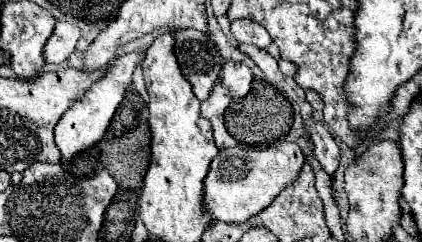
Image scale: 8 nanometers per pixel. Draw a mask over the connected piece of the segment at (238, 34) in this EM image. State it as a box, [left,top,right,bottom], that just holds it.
[232,19,272,47]

